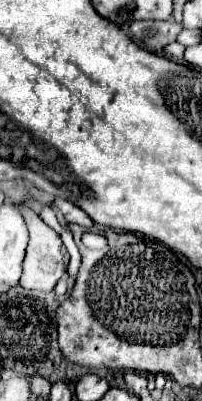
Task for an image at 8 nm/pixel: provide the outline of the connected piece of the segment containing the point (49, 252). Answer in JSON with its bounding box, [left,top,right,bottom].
[16,205,66,291]

